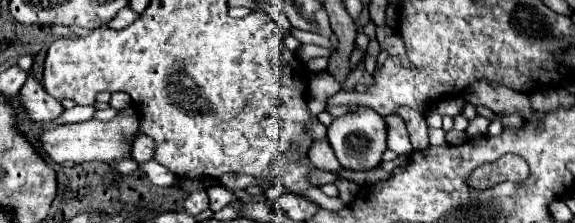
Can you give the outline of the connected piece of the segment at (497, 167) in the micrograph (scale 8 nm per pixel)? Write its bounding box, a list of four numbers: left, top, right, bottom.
[468,155,530,189]

